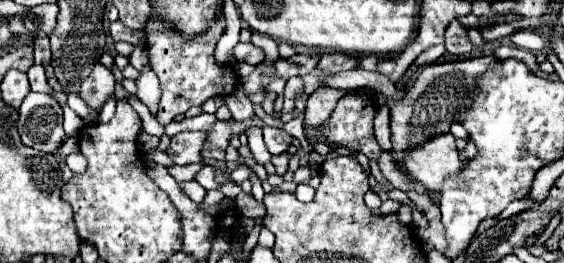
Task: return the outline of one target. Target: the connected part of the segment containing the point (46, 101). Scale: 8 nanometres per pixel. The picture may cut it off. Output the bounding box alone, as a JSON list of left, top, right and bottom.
[17,92,65,154]

